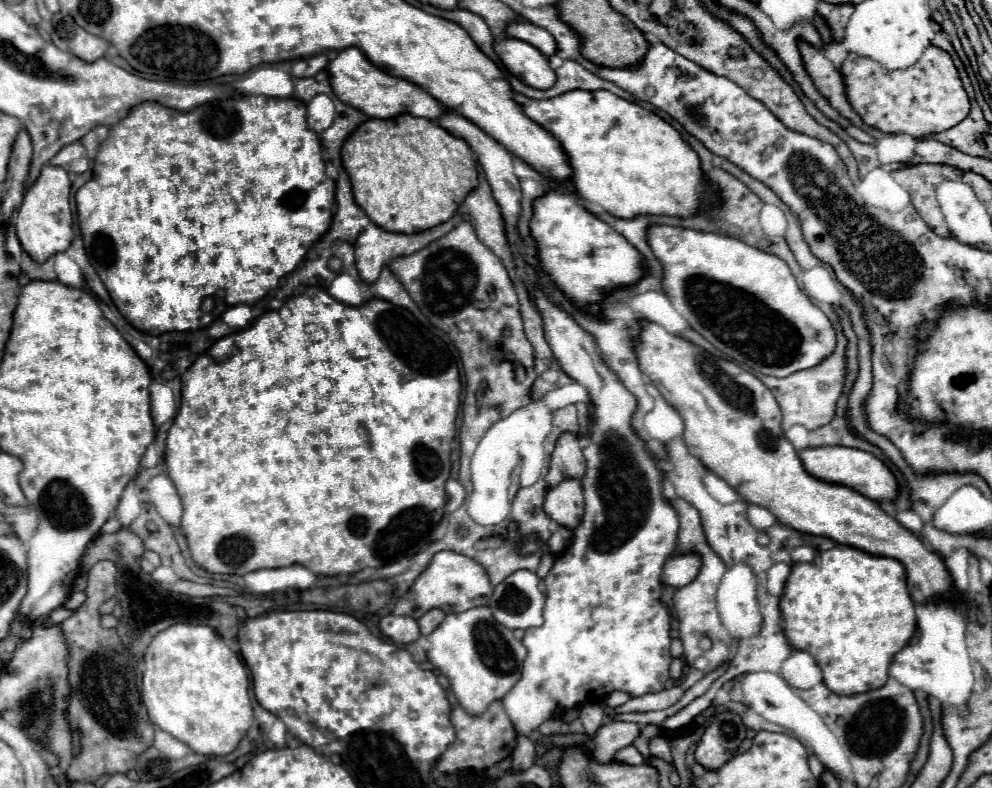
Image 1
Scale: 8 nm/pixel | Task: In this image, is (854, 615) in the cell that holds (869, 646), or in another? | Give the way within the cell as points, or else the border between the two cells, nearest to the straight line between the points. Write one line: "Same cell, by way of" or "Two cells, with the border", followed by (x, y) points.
Same cell, by way of (869, 642)

